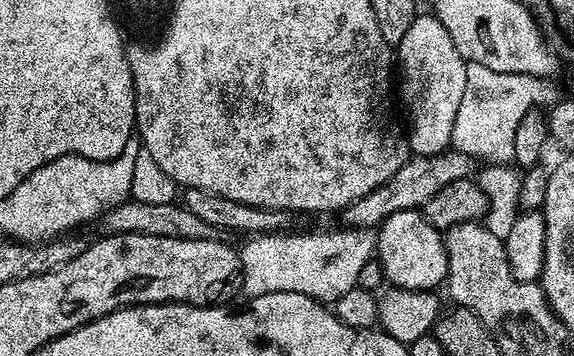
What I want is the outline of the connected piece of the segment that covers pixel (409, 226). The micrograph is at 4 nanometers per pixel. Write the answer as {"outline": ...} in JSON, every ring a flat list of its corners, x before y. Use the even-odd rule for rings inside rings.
{"outline":[[418,208,389,215,377,229,377,260,384,278,400,289,434,290,447,276,447,247,440,230,428,223]]}

